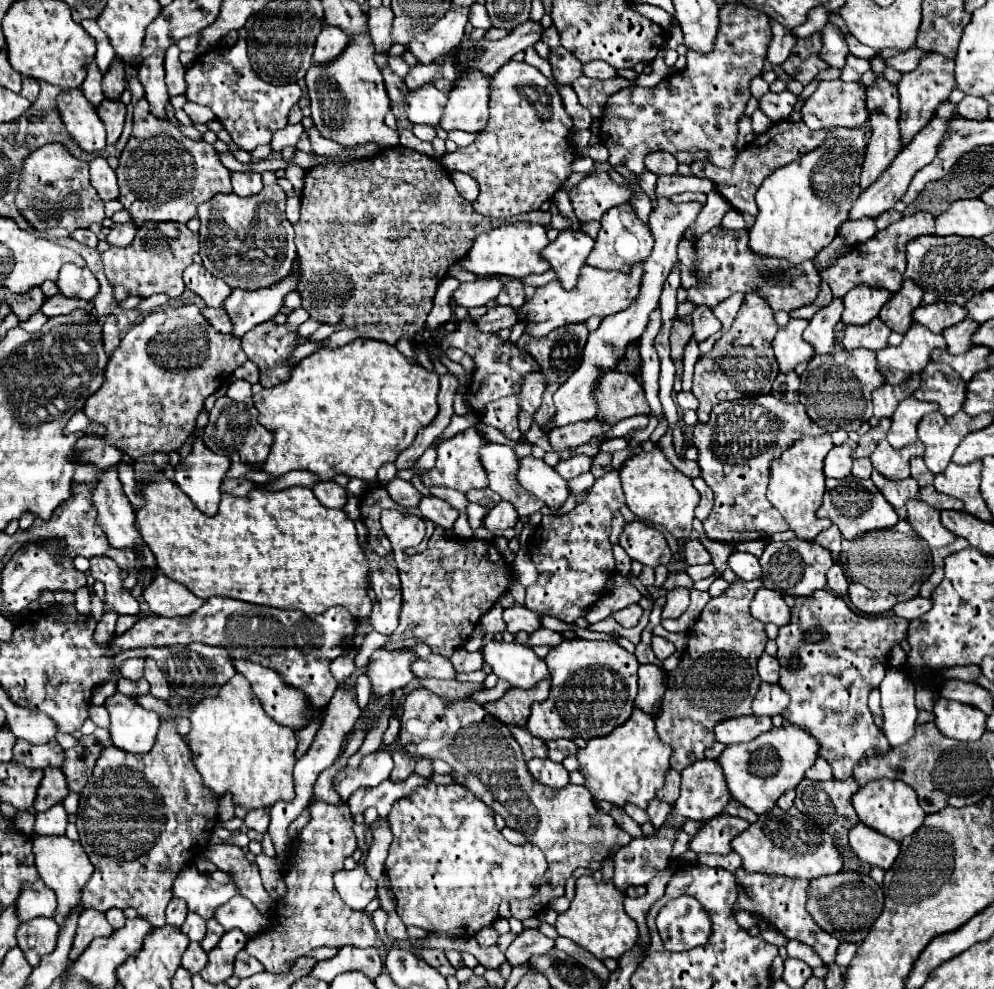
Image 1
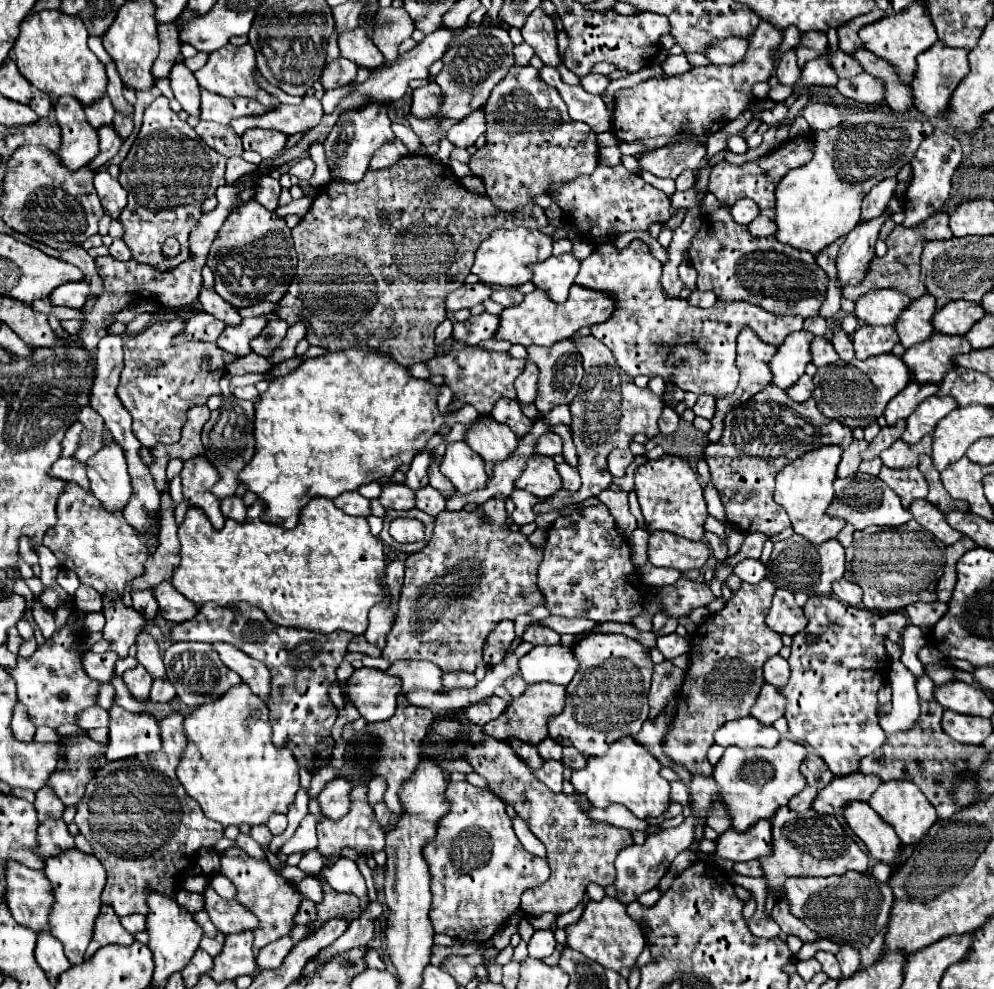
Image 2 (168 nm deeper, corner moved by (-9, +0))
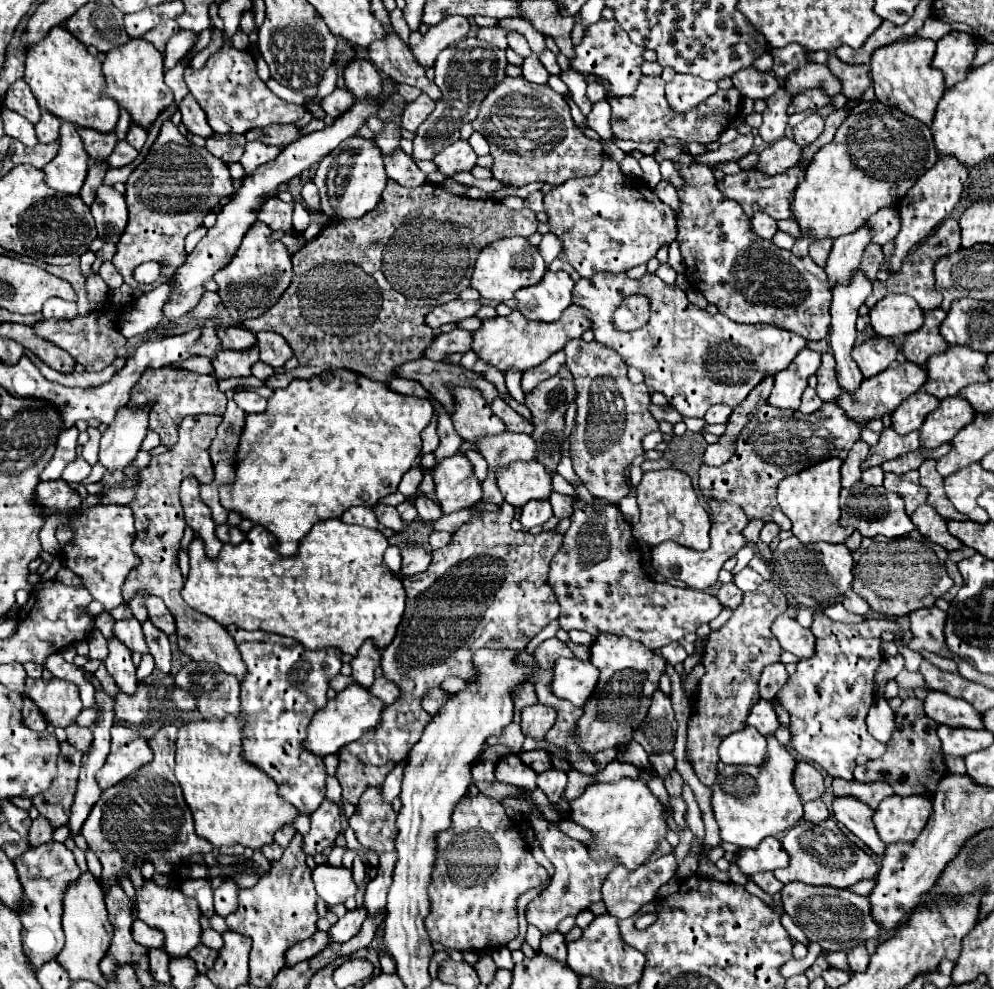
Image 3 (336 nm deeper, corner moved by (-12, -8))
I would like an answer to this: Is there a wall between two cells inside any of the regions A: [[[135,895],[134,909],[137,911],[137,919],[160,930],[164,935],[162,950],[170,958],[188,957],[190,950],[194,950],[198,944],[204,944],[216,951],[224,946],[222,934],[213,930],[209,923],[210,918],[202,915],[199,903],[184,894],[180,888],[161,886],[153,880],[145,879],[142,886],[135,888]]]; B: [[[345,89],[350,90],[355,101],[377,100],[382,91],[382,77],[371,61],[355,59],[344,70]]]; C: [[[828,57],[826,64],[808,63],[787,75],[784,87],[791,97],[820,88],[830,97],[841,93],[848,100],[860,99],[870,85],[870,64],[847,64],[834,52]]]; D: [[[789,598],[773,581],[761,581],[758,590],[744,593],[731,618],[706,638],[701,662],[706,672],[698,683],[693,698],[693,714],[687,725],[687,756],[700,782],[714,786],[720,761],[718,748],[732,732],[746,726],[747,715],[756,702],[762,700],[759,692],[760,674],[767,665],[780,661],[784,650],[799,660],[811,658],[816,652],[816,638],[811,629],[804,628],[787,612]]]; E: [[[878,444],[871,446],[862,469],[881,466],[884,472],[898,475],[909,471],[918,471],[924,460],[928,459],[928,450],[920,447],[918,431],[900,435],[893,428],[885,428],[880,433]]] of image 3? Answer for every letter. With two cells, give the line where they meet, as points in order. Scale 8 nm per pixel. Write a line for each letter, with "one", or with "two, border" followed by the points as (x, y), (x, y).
A: two, border (201, 914), (199, 916), (201, 928), (200, 943)
B: one
C: two, border (826, 64), (827, 69), (840, 83), (841, 92)
D: two, border (786, 611), (782, 612), (770, 626), (772, 634), (783, 650)
E: two, border (919, 448), (884, 461), (880, 465)

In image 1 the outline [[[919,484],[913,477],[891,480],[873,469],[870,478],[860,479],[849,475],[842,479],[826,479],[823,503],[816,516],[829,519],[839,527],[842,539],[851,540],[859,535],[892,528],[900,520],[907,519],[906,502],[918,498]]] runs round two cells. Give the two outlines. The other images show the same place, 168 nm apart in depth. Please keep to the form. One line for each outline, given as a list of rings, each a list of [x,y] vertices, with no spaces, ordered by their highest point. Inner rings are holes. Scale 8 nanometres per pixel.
[[[873,469],[870,477],[877,489],[893,506],[896,514],[900,520],[907,519],[906,502],[912,498],[918,498],[919,484],[915,482],[913,477],[902,480],[891,480],[890,478],[883,477],[883,474],[878,470]]]
[[[852,475],[842,479],[826,479],[823,503],[816,516],[831,520],[832,524],[839,527],[842,539],[846,540],[872,531],[892,528],[900,519],[870,478],[860,479]]]

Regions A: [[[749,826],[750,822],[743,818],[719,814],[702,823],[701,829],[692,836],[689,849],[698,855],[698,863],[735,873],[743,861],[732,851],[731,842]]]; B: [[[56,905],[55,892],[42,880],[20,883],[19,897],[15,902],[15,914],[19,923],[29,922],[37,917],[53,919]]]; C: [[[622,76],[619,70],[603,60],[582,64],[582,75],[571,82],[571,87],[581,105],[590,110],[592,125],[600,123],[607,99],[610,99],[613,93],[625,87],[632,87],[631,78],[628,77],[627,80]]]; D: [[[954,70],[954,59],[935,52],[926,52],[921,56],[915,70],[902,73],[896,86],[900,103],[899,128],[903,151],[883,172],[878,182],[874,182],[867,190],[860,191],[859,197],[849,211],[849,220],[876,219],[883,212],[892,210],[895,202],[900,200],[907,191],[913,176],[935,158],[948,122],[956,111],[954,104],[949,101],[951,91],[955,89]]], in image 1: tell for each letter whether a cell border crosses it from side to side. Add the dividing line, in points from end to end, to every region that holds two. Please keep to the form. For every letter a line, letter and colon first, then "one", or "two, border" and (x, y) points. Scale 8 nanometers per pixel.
A: two, border (732, 851), (725, 854), (703, 852), (697, 854)
B: one
C: two, border (619, 73), (607, 79), (594, 79), (584, 74), (582, 75)
D: two, border (948, 101), (946, 100), (936, 110), (931, 120), (906, 146)

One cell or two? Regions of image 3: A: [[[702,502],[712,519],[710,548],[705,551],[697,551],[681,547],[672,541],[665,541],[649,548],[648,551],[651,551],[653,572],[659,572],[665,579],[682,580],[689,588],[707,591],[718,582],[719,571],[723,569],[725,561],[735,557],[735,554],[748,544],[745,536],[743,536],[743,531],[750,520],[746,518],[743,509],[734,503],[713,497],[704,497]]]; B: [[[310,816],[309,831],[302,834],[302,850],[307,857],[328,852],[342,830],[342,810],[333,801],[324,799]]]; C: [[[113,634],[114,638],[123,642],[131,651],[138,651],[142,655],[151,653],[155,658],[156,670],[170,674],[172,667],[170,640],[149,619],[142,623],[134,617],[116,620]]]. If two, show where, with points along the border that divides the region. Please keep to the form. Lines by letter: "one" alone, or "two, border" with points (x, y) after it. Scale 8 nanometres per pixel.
A: one
B: one
C: two, border (142, 623), (141, 628), (144, 642), (149, 651)

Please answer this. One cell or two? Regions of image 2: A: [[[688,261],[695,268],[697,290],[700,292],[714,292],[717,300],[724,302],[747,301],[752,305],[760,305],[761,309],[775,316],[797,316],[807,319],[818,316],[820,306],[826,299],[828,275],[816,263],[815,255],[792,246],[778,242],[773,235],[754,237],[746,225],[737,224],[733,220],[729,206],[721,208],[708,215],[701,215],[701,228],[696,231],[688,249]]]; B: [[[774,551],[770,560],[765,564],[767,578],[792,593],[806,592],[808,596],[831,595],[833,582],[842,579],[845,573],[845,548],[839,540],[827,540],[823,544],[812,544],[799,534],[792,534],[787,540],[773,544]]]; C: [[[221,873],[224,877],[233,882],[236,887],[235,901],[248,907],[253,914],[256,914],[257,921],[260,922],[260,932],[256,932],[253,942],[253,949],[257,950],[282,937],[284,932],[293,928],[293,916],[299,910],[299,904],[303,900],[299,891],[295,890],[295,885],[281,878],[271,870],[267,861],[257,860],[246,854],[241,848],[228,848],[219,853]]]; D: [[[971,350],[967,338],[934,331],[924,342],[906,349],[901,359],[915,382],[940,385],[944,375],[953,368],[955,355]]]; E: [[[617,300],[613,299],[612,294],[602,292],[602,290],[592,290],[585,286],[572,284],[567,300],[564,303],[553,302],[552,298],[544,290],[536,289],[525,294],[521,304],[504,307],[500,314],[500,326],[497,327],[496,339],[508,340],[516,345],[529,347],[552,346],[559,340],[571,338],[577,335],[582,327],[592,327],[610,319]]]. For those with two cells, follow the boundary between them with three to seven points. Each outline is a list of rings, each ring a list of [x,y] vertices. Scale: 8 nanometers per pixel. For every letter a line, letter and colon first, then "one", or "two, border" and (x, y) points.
A: one
B: one
C: one
D: one
E: one

